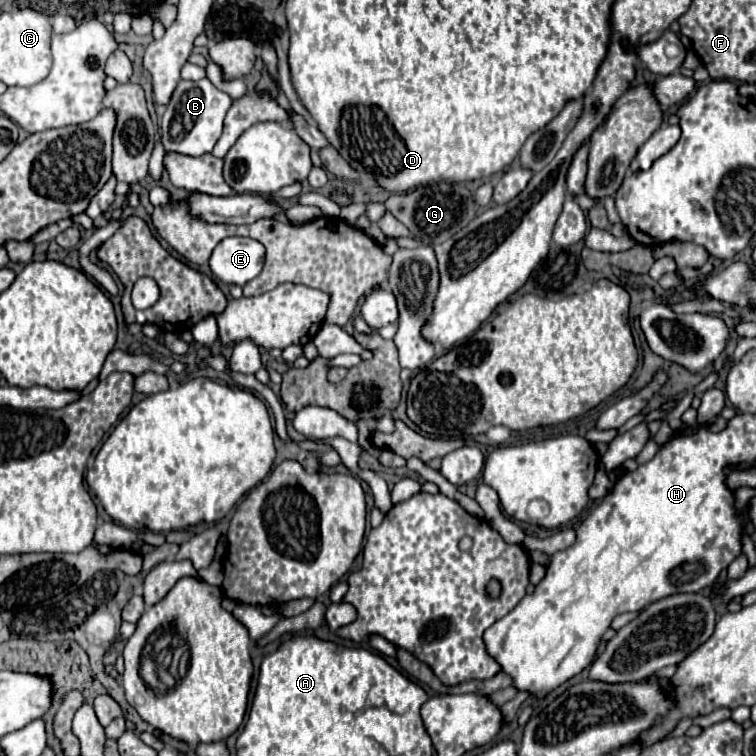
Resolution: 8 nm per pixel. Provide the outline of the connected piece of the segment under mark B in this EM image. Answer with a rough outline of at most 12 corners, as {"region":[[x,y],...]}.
{"region":[[180,81],[162,115],[166,151],[200,157],[232,97]]}

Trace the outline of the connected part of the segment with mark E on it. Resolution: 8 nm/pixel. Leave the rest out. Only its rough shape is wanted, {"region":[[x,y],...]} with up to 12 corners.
{"region":[[226,237],[210,255],[210,271],[246,285],[264,265],[264,245]]}

